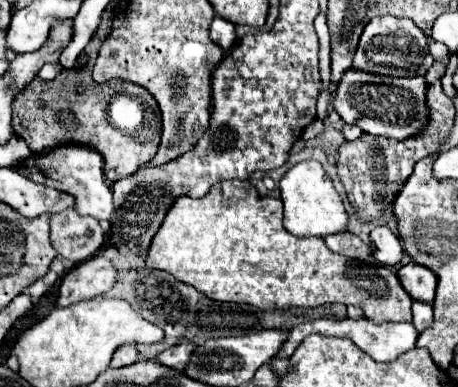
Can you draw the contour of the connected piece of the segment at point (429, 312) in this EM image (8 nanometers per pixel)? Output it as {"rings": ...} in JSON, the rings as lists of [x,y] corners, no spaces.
{"rings":[[[413,302],[413,326],[423,332],[433,322],[433,308],[423,302]]]}

